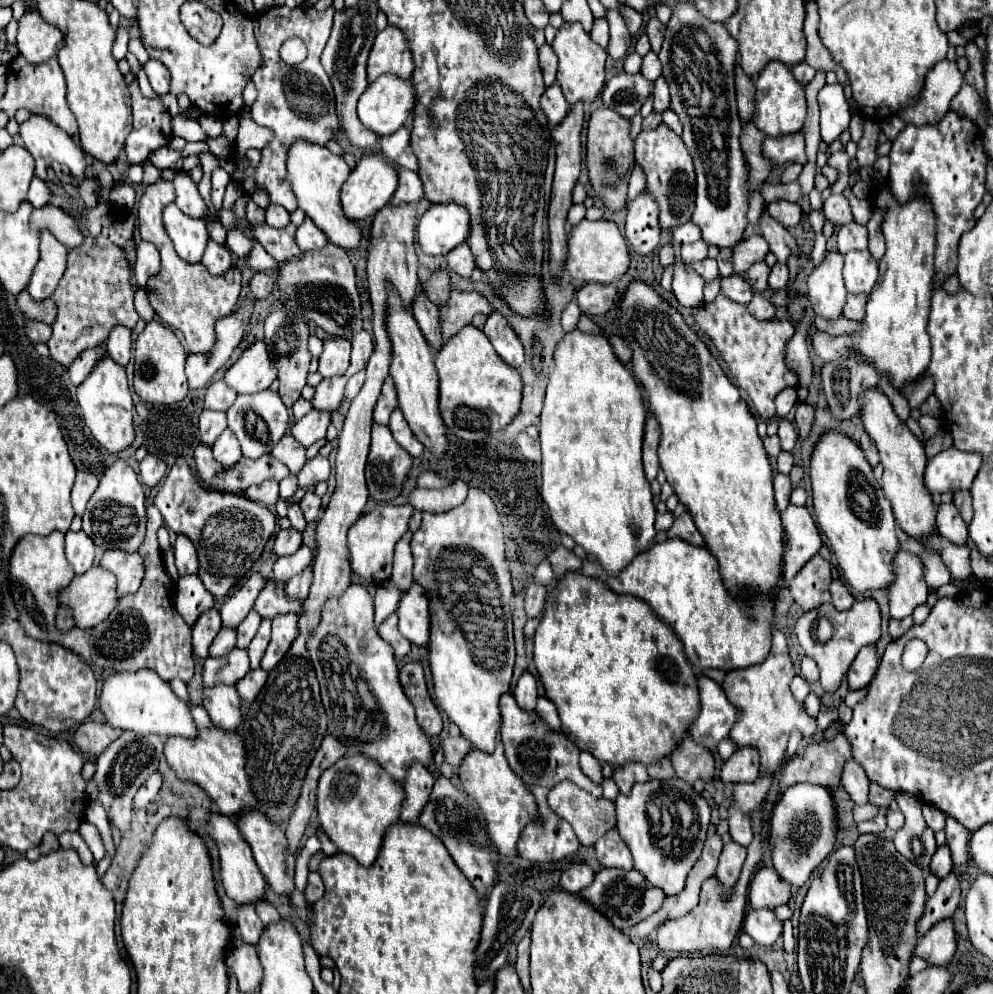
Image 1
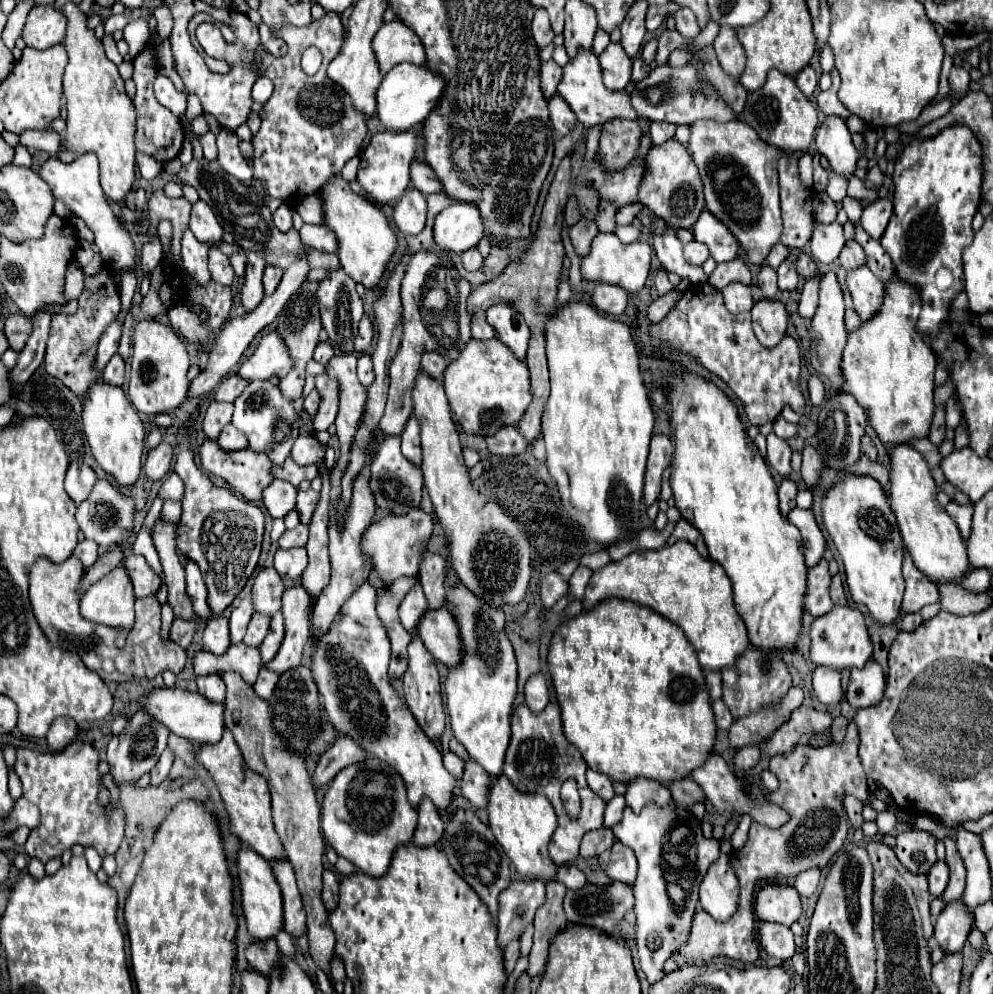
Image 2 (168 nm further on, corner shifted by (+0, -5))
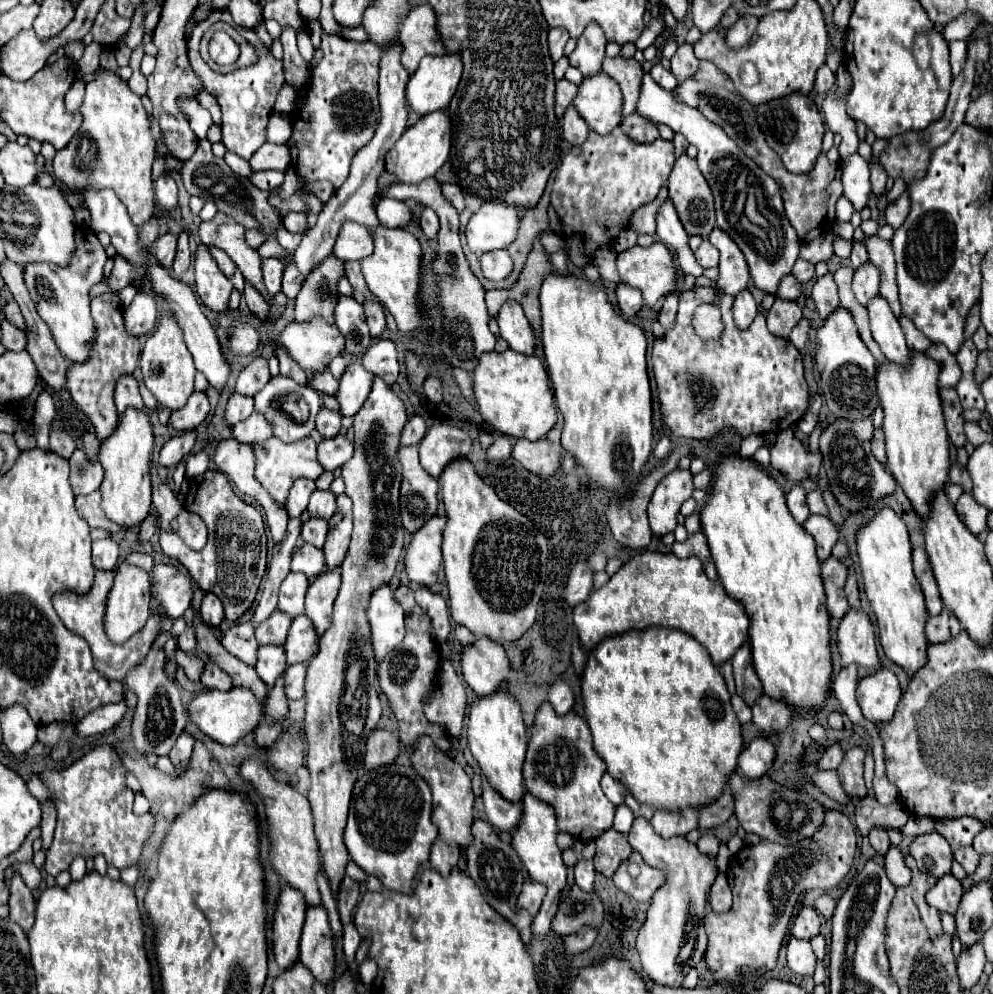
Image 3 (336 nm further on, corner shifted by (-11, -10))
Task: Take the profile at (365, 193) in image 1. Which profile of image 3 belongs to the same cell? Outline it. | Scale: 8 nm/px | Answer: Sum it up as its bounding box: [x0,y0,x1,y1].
[385,110,451,184]

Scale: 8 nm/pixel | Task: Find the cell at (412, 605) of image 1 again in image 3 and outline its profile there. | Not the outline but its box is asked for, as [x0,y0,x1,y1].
[457,636,509,696]

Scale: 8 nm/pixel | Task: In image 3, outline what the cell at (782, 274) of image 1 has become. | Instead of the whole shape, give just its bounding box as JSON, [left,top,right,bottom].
[791,260,815,284]

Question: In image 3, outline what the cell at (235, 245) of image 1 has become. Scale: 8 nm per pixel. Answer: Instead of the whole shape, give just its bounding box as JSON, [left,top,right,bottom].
[261,258,285,296]

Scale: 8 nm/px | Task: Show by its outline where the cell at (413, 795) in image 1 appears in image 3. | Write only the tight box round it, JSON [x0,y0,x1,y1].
[429,838,461,876]

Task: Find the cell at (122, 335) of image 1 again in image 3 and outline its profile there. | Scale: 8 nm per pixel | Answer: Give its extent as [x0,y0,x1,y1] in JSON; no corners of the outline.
[115,374,145,414]

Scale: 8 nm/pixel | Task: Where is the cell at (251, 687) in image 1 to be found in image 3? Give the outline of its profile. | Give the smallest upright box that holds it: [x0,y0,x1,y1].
[285,664,307,700]

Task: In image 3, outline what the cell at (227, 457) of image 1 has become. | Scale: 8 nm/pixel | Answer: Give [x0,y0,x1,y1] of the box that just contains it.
[233,412,273,444]

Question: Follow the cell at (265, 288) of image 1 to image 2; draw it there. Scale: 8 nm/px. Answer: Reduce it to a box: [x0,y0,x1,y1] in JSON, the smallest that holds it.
[264,265,282,295]

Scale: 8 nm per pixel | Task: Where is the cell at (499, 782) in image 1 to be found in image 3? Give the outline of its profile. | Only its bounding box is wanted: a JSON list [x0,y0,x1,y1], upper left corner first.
[513,794,567,942]

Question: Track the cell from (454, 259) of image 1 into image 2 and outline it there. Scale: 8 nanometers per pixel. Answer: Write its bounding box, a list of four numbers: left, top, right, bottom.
[462,247,484,271]

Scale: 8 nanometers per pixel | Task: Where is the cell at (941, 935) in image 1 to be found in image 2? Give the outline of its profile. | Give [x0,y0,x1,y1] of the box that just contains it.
[934,901,974,953]

